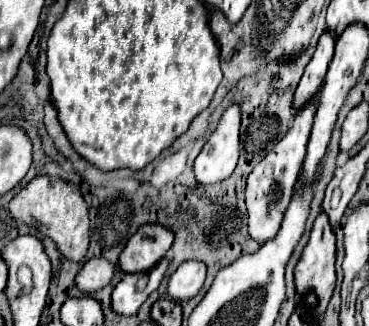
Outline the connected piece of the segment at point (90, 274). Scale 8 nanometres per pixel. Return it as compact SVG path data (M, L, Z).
M89 259L83 269L77 273L77 287L83 293L93 293L105 287L115 275L115 265L103 259Z

